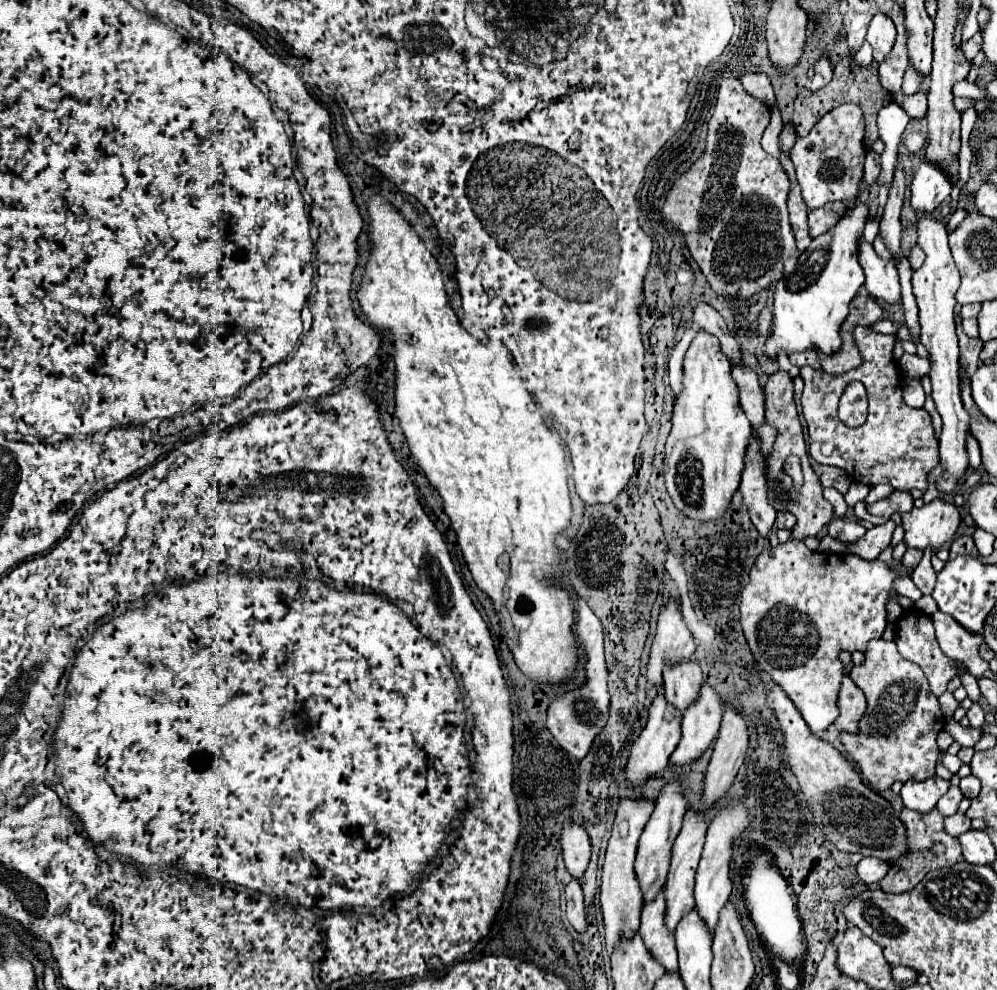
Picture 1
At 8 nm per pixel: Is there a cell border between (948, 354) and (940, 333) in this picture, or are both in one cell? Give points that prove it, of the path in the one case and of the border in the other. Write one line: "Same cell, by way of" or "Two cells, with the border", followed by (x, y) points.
Same cell, by way of (951, 352)

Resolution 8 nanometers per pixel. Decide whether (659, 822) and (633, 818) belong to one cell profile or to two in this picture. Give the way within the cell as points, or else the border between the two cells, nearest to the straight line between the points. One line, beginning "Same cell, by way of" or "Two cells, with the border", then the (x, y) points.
Two cells, with the border (644, 901), (634, 865), (639, 840), (646, 823), (648, 823), (652, 816), (655, 802)

